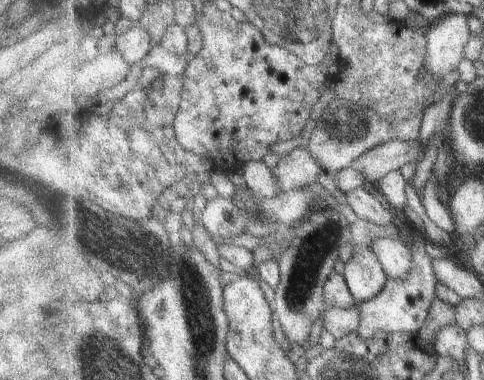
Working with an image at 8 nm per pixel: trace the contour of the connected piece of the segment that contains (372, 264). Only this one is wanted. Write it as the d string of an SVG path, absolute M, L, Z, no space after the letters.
M371 244L353 245L353 254L345 263L342 274L357 303L377 297L390 280Z

